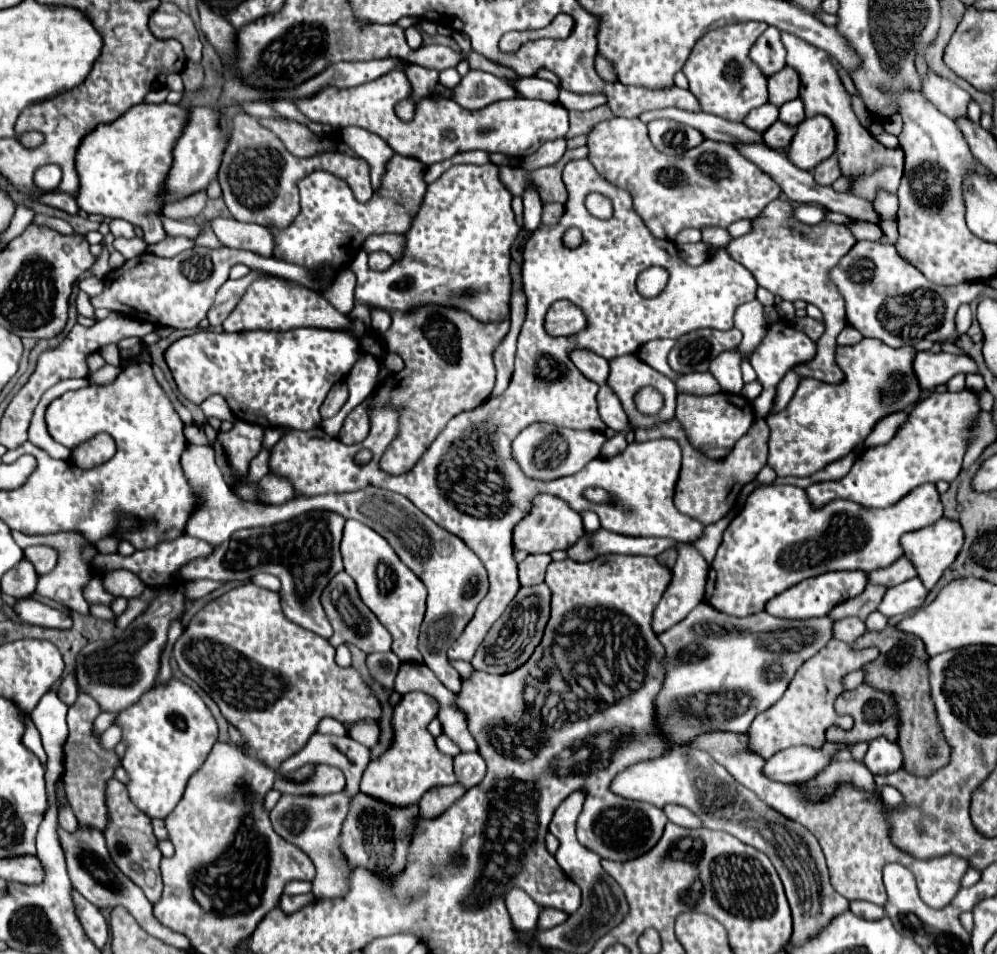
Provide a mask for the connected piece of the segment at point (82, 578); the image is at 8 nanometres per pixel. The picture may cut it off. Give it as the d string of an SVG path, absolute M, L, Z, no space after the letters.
M12 531L12 537L18 543L18 547L22 547L22 549L26 549L30 545L48 545L48 547L54 547L58 551L58 563L56 563L54 571L40 577L36 593L40 593L48 599L54 599L54 601L62 603L64 607L68 607L72 611L78 611L78 613L86 615L88 613L88 603L84 599L84 587L94 574L94 571L82 558L82 550L88 540L80 533L73 531L50 533L50 535L24 535L24 533L18 533L18 531Z

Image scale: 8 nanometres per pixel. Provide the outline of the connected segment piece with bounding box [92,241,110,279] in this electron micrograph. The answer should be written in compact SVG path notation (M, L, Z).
M103 241L101 242L101 246L102 246L102 257L100 257L100 259L96 261L96 265L92 267L92 275L94 275L94 277L98 277L98 279L102 279L102 277L104 277L104 275L106 275L106 273L110 271L110 266L108 263L110 255L109 251Z

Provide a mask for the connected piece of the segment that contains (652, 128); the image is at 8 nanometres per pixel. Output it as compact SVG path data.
M656 119L648 125L648 135L660 153L684 153L704 141L704 135L694 127L670 119Z

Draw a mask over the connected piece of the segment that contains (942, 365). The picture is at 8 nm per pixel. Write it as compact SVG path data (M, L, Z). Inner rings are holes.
M918 353L914 357L914 375L920 389L928 391L948 383L956 373L978 373L976 363L966 355L952 353Z

